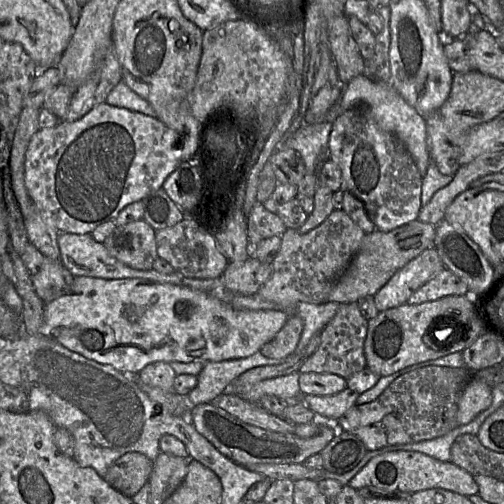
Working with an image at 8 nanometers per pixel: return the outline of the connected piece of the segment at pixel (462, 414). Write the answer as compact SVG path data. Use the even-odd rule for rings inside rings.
M470 376L458 400L457 425L465 425L492 403L492 387L482 379Z

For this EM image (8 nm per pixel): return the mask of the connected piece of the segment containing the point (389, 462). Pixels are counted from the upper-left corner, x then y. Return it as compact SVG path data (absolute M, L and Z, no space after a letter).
M417 451L387 452L372 458L347 484L354 489L374 487L396 494L413 494L431 488L442 488L460 495L478 494L478 485L473 475L453 464L443 462Z

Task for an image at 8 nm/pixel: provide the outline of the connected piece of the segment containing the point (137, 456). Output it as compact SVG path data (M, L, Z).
M127 453L109 466L104 480L115 490L131 498L148 482L153 465L141 453Z

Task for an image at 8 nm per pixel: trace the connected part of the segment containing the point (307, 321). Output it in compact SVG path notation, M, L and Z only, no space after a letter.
M327 301L321 304L311 304L300 302L294 309L290 310L290 315L296 315L303 319L303 332L295 351L302 351L308 345L312 336L319 333L330 322L337 313L340 303Z

